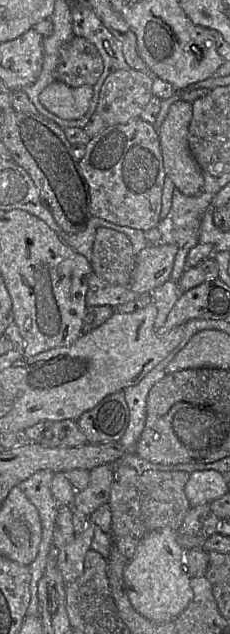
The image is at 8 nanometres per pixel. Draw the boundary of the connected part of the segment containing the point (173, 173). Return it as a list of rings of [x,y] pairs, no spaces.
[[[179,99],[170,106],[157,132],[166,176],[172,180],[175,188],[190,197],[200,194],[204,186],[203,171],[189,148],[188,133],[191,119],[192,103]]]

